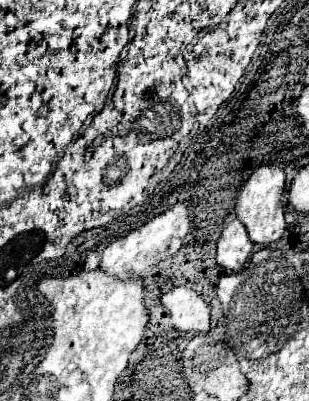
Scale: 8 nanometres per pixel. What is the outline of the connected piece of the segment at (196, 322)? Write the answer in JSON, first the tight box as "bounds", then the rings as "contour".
{"bounds":[163,288,211,334],"contour":[[[177,288],[163,294],[163,306],[171,312],[169,320],[177,330],[185,330],[185,334],[207,334],[211,308],[209,304],[189,288]]]}

